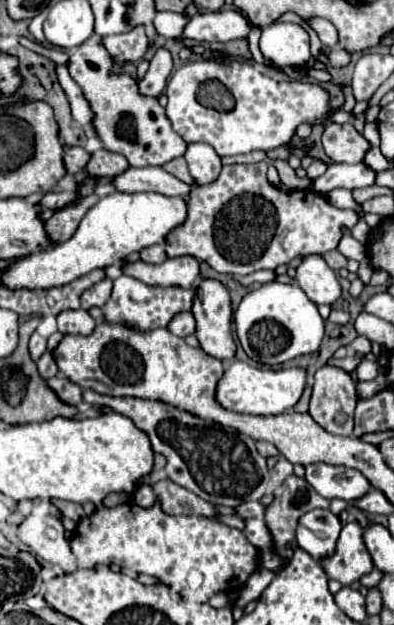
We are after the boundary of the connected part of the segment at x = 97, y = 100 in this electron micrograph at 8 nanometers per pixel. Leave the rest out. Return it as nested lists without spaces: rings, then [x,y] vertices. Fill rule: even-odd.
[[[98,36],[78,48],[72,48],[68,56],[70,76],[82,88],[84,98],[92,108],[92,126],[106,150],[126,156],[130,166],[136,168],[164,166],[166,162],[180,158],[186,152],[186,142],[174,132],[172,122],[168,120],[158,100],[142,96],[138,92],[138,82],[130,74],[112,72],[112,58]]]

